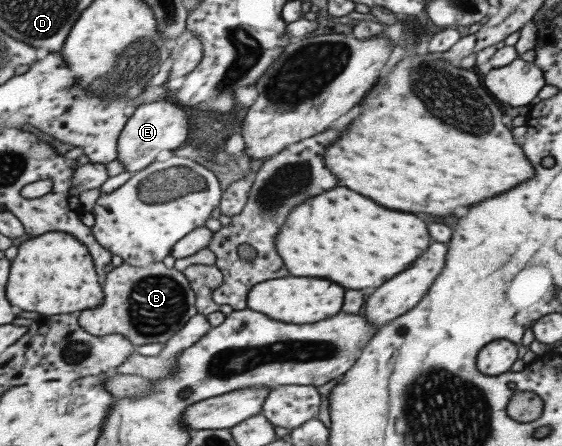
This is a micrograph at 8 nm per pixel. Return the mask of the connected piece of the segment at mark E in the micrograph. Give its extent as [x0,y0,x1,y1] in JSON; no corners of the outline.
[117,101,188,172]

